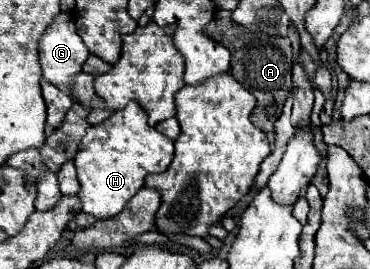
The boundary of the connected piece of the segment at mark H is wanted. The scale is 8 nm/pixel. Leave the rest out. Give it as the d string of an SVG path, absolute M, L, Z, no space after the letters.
M127 102L123 110L117 110L101 124L89 126L75 156L77 178L81 184L79 200L83 212L95 218L117 216L127 202L145 184L145 176L153 172L165 172L173 160L173 142L147 124L145 110L137 102Z

